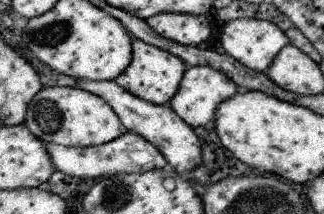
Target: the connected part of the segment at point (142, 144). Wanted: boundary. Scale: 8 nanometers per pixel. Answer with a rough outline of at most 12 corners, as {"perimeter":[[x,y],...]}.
{"perimeter":[[130,131],[92,147],[45,143],[56,170],[80,180],[168,167]]}

